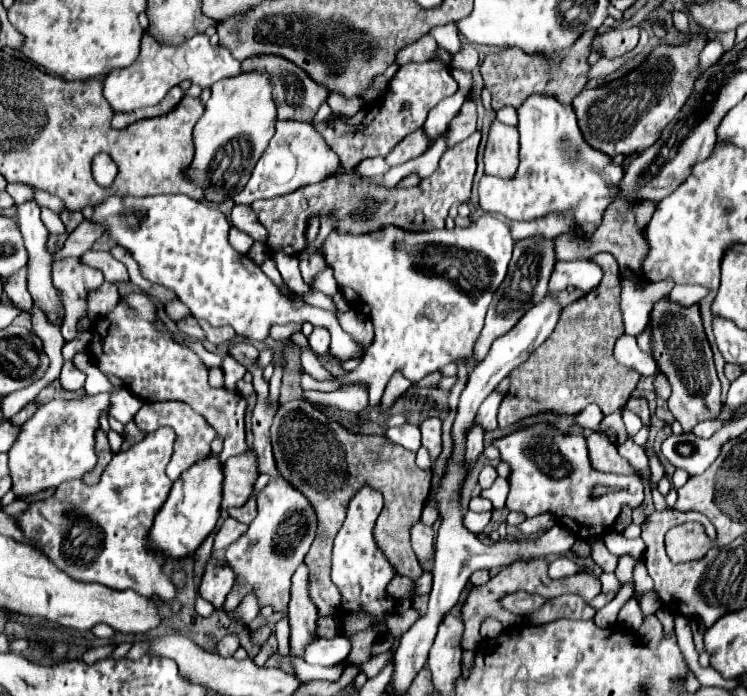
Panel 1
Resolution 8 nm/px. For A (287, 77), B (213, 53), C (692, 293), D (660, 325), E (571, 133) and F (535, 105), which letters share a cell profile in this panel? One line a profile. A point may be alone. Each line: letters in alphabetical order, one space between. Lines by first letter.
A
B
C
D
E F

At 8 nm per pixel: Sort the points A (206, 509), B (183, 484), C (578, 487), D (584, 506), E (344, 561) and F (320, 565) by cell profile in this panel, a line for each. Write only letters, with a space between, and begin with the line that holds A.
A B
C D
E
F

